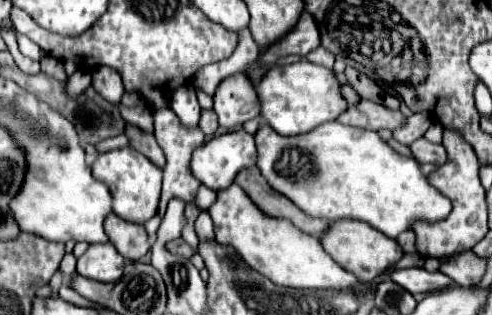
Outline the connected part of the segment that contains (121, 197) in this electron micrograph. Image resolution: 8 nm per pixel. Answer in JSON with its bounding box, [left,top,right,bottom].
[93,147,161,225]

